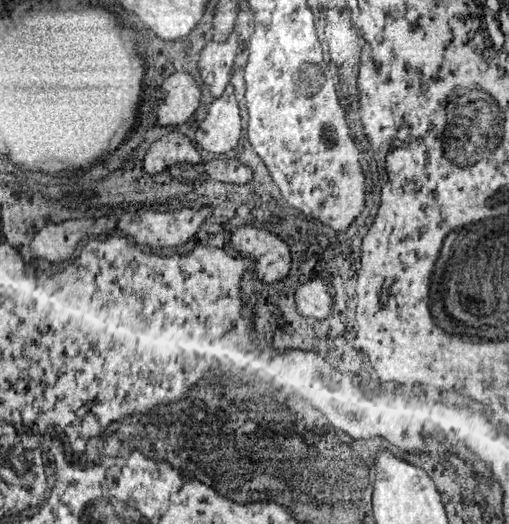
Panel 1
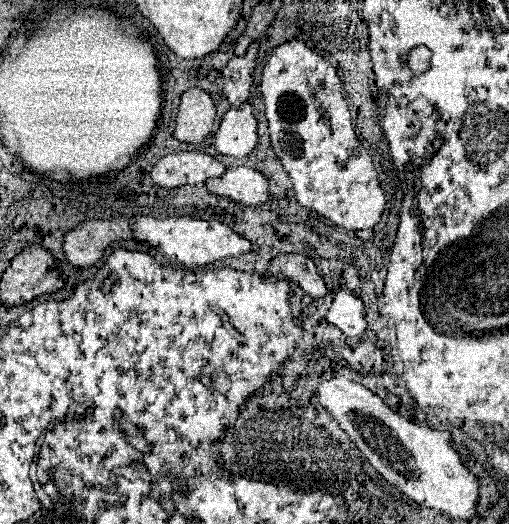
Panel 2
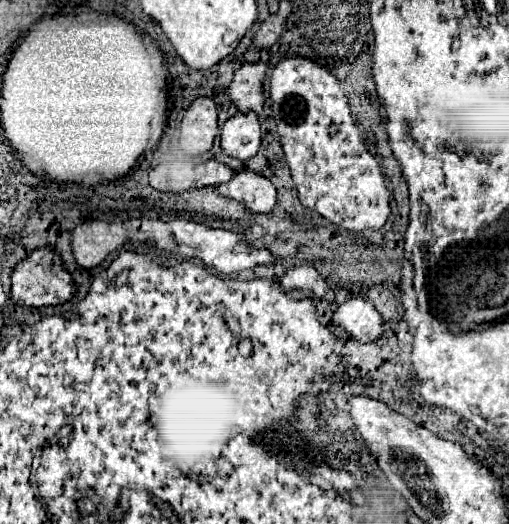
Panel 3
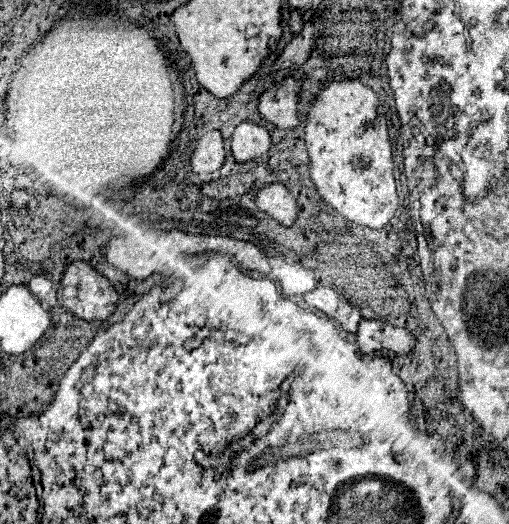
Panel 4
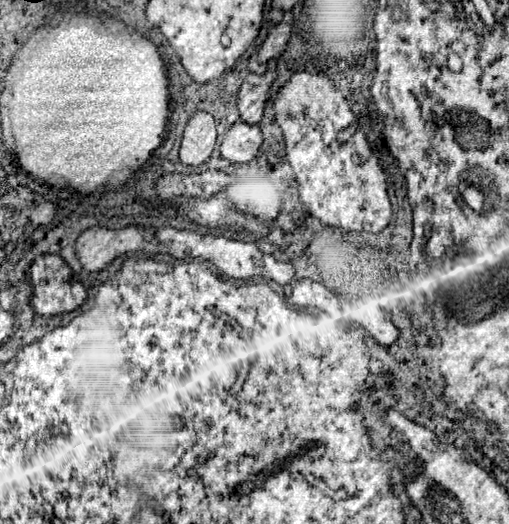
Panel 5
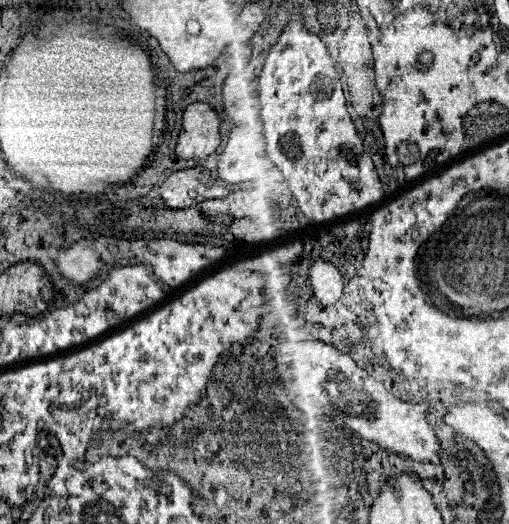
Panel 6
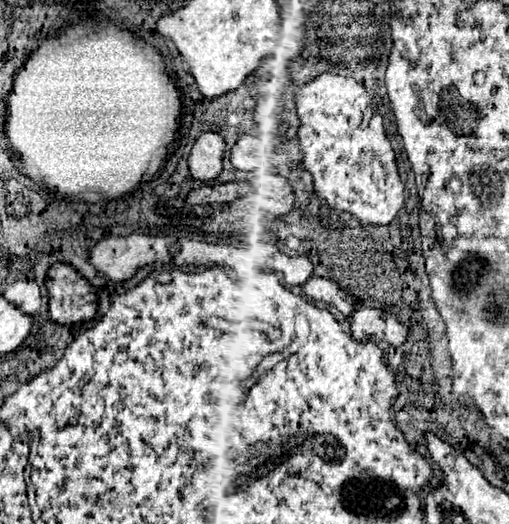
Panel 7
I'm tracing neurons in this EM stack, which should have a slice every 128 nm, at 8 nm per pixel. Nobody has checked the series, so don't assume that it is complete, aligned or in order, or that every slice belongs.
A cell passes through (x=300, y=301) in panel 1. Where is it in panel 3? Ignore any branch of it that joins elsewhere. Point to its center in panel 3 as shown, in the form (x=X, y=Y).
(x=364, y=323)

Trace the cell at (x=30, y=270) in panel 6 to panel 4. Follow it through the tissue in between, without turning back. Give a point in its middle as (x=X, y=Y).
(x=96, y=300)

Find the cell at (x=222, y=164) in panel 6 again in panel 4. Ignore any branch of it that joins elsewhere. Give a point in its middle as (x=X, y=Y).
(x=248, y=141)

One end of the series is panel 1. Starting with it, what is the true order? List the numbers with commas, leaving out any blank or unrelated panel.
1, 6, 2, 3, 5, 7, 4

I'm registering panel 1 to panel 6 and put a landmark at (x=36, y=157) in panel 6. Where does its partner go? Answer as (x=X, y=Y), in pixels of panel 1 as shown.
(x=24, y=140)

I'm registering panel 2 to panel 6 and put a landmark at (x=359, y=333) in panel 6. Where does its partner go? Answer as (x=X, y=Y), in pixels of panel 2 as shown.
(x=367, y=356)

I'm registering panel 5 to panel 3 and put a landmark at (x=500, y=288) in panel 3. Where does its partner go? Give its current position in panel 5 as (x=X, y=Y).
(x=504, y=285)

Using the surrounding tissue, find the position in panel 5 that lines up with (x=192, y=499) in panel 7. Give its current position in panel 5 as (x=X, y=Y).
(x=198, y=490)

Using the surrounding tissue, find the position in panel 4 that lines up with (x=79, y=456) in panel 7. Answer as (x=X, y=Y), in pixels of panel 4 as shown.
(x=85, y=453)

